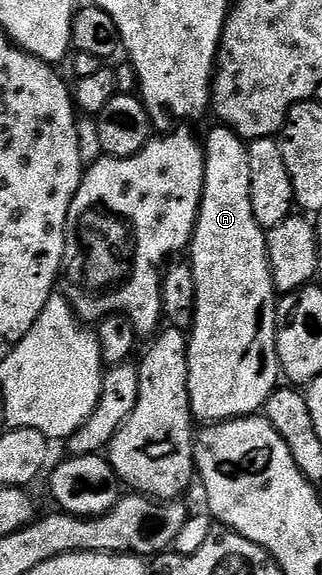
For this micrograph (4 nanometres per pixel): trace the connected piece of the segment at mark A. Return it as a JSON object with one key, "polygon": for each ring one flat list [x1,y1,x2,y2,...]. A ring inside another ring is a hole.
{"polygon":[[215,125,208,133,203,143,203,160,205,161,205,185,203,186,203,200,199,206,199,220,195,226,195,232,191,238,189,248,189,262,192,275,195,278,196,297,194,308,194,322,189,330,187,340,187,360,189,361,189,401,191,402,191,414,200,424,210,425,222,423,224,419,244,419,247,415,257,415,262,412,269,397,275,388,280,386,281,372,279,369,279,358,277,357,277,337,275,336,275,322,277,321,277,292,271,262,267,252,267,232,261,225,257,225,257,217,253,217,253,201,251,200,251,186,249,185,249,153,247,143,236,131,232,131,226,125]]}

